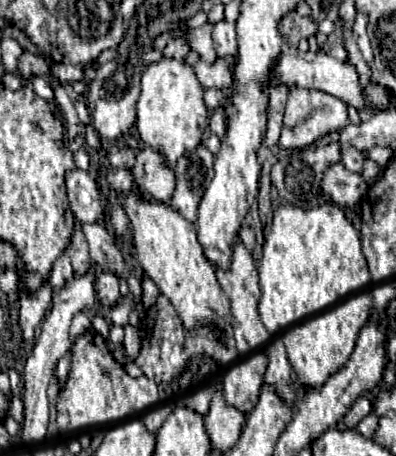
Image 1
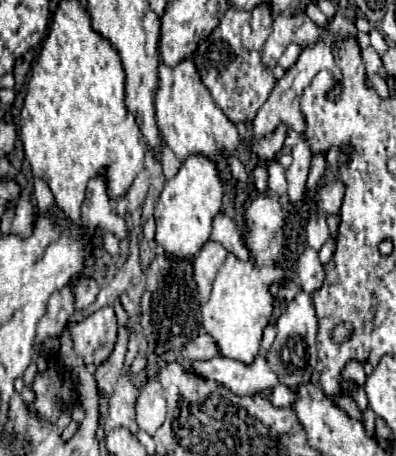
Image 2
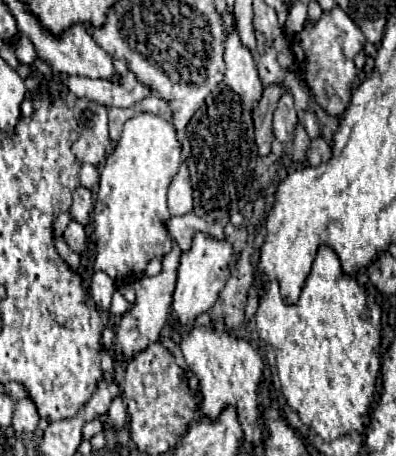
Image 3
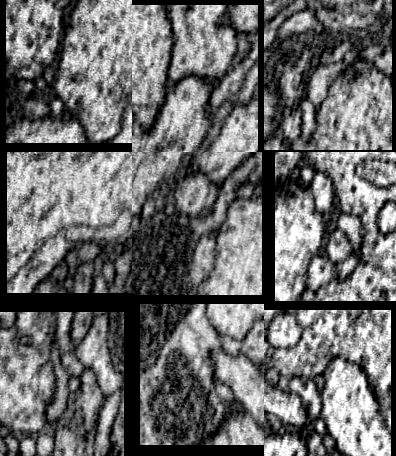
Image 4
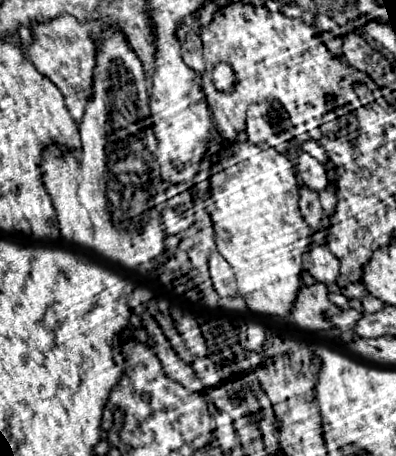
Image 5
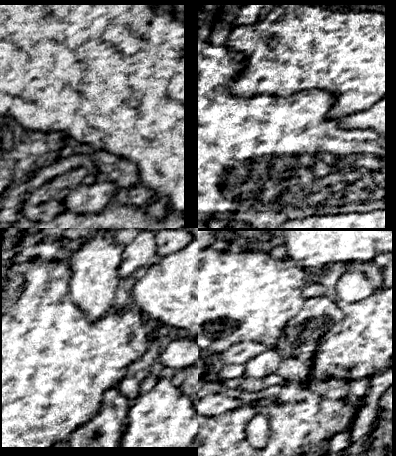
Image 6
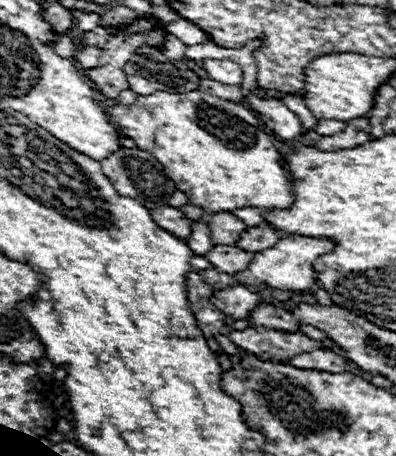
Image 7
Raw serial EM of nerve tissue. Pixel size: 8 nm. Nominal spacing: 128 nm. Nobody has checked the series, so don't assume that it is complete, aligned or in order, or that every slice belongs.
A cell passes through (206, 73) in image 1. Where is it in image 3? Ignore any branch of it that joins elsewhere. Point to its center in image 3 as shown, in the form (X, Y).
(99, 92)

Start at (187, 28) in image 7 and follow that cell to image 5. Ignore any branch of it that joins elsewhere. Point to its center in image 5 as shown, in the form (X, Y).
(312, 147)

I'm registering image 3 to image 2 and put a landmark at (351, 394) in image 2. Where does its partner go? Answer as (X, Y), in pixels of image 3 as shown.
(34, 72)

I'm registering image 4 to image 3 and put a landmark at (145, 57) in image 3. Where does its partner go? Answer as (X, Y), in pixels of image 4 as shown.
(209, 395)

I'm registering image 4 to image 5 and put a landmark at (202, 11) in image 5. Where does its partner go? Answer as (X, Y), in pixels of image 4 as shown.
(339, 50)

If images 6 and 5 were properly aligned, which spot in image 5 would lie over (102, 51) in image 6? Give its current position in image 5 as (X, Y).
(35, 309)

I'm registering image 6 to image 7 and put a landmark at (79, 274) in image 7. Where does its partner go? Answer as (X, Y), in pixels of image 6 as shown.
(251, 122)

